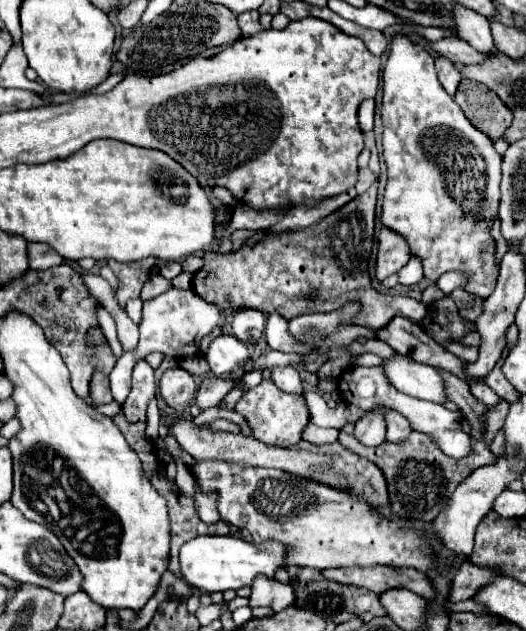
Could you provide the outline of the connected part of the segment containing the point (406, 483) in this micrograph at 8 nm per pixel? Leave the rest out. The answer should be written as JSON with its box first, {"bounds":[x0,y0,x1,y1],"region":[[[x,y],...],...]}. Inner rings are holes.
{"bounds":[338,400,510,528],"region":[[[498,400],[496,406],[488,408],[488,412],[484,414],[484,436],[482,438],[472,436],[472,452],[460,460],[446,456],[434,444],[434,440],[424,432],[412,432],[412,436],[408,440],[404,440],[404,444],[384,442],[384,444],[374,446],[374,448],[364,446],[356,436],[346,434],[346,432],[340,432],[338,440],[346,448],[356,452],[358,456],[364,456],[366,460],[374,462],[384,472],[386,482],[388,482],[392,518],[396,522],[400,522],[402,526],[420,528],[420,526],[430,526],[434,522],[434,518],[440,514],[440,510],[444,508],[444,504],[452,496],[454,488],[464,480],[464,476],[468,476],[468,472],[472,472],[472,468],[478,468],[478,466],[492,462],[490,446],[492,446],[496,432],[502,428],[502,424],[508,416],[508,406],[510,404],[506,400]]]}

